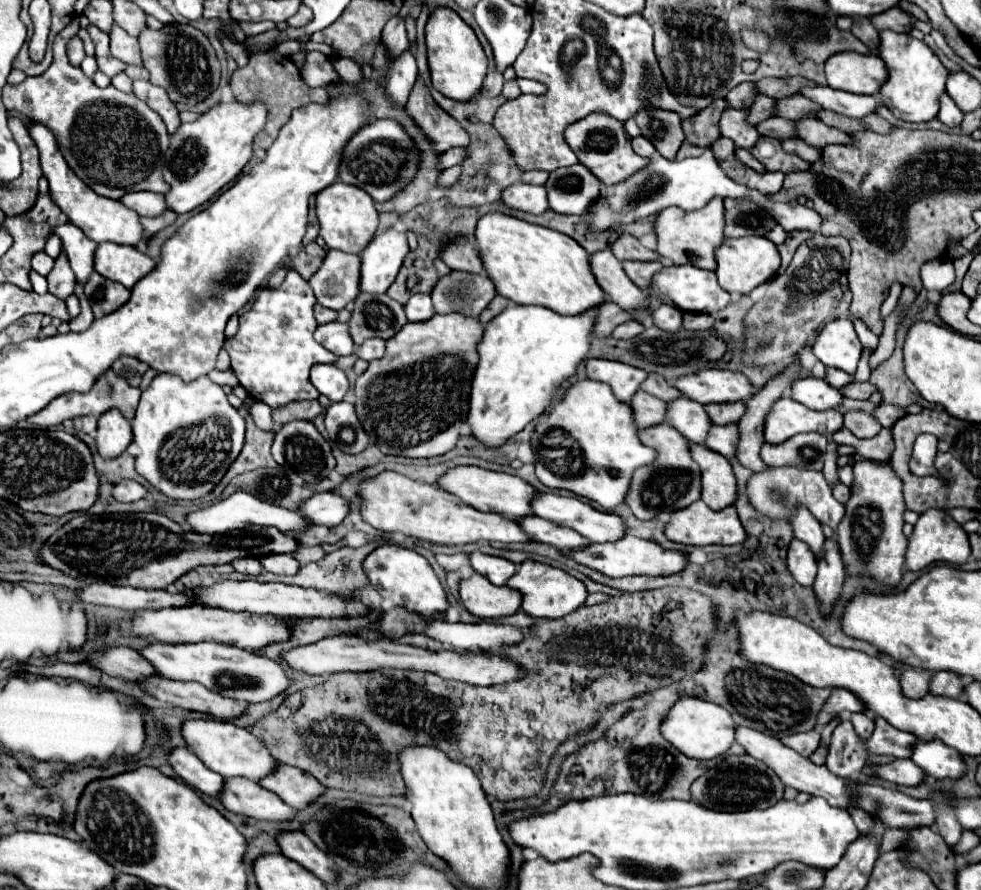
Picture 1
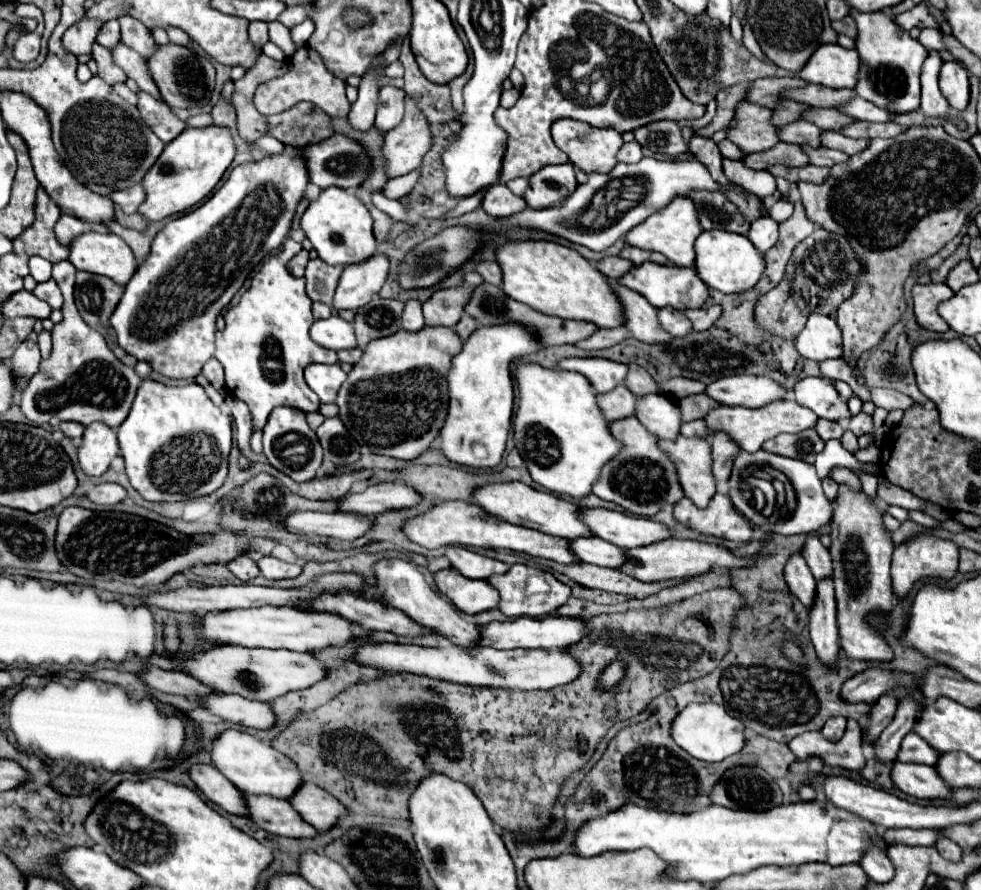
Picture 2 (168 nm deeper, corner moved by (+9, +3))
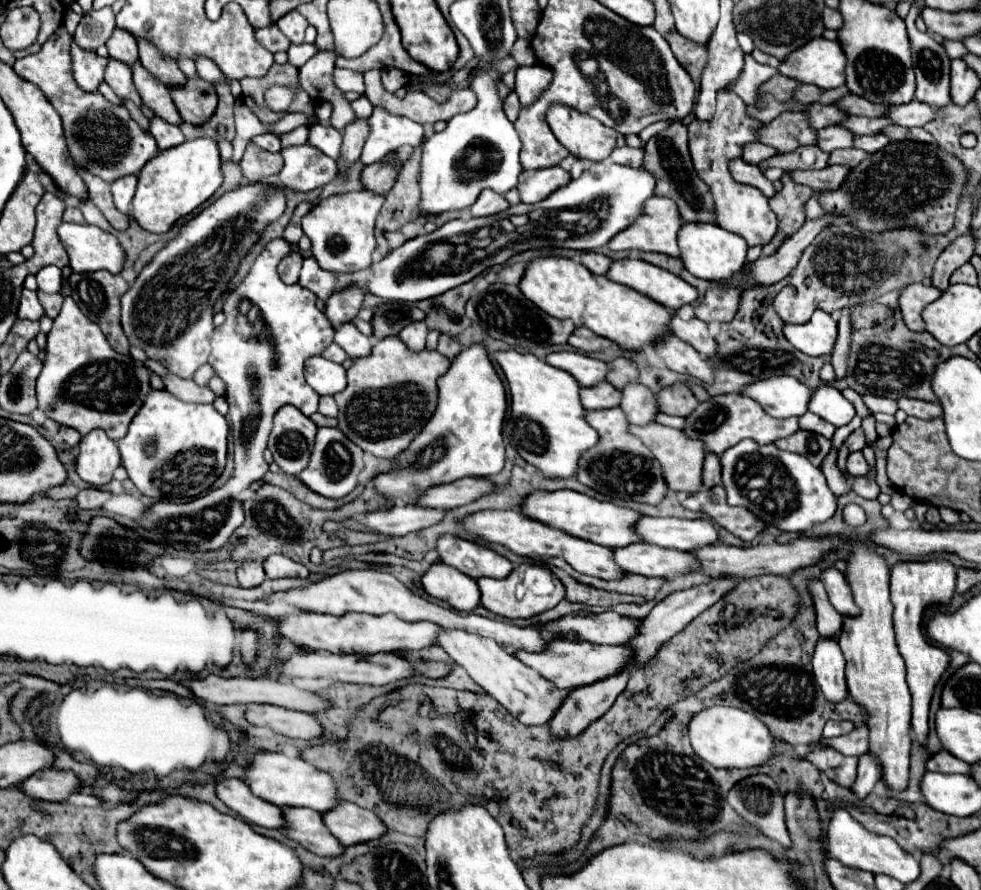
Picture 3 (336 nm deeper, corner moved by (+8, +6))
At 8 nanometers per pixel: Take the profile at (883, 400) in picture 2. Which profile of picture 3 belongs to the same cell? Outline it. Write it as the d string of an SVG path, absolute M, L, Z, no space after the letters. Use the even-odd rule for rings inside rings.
M899 398L897 406L901 410L905 410L909 416L917 416L917 418L933 418L933 416L941 416L941 406L937 402L925 402L925 400L913 400L913 398Z

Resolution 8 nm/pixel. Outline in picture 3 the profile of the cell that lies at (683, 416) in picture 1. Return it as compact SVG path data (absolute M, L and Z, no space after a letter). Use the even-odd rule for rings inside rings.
M629 384L629 388L623 388L621 408L627 414L631 424L647 426L655 422L655 416L659 414L659 402L657 396L643 384Z

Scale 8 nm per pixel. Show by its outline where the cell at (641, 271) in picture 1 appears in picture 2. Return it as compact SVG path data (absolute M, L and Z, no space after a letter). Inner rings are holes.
M602 257L596 263L596 269L610 279L620 279L624 273L630 271L630 267L632 267L632 263L622 257Z

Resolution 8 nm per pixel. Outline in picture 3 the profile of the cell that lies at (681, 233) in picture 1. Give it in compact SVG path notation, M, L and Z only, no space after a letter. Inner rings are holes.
M653 196L645 202L645 216L641 216L641 220L635 220L635 224L631 224L629 228L625 228L625 232L619 232L617 238L613 238L609 242L611 250L647 250L647 252L663 252L667 256L679 256L679 246L677 246L677 234L683 226L681 214L677 204L671 198L659 198Z

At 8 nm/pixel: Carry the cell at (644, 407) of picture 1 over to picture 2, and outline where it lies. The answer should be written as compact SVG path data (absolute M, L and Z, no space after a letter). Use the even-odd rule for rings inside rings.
M618 385L608 395L598 395L598 403L606 421L616 421L634 415L636 395L632 395L624 385Z

